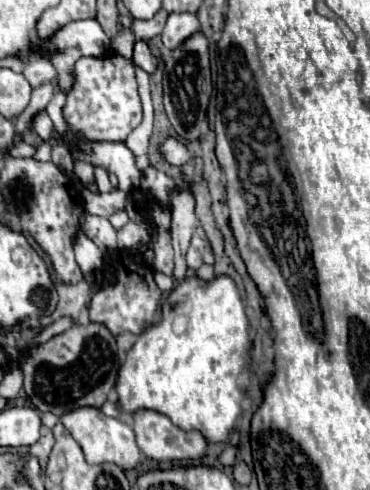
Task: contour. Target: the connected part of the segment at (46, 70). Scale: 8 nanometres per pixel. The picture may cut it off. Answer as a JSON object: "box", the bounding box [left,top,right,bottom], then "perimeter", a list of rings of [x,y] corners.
{"box":[24,58,56,88],"perimeter":[[[36,58],[36,60],[30,60],[26,64],[24,76],[26,76],[26,80],[30,82],[32,88],[38,88],[38,86],[42,86],[46,82],[52,82],[56,78],[56,70],[48,60]]]}

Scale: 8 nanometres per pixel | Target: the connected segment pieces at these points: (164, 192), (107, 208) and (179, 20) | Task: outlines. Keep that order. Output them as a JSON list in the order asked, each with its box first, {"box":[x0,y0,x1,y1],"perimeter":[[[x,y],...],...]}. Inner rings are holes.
[{"box":[140,166,178,208],"perimeter":[[[152,166],[146,168],[146,172],[144,172],[144,176],[142,176],[140,188],[150,190],[150,194],[152,194],[156,200],[162,200],[166,208],[170,206],[168,200],[172,200],[172,194],[178,190],[172,176],[164,174],[164,172],[160,172],[160,170],[152,168]],[[168,192],[170,192],[170,194],[168,194]]]},{"box":[82,188,130,218],"perimeter":[[[88,188],[82,190],[82,202],[84,202],[84,210],[88,214],[96,214],[96,216],[104,216],[108,218],[110,214],[114,214],[116,210],[124,208],[126,200],[130,198],[130,194],[116,190],[110,194],[100,194],[100,192],[92,192]]]},{"box":[162,14,200,50],"perimeter":[[[170,14],[168,22],[162,30],[162,42],[166,48],[174,50],[182,42],[186,42],[190,36],[194,36],[200,30],[200,22],[194,14]]]}]

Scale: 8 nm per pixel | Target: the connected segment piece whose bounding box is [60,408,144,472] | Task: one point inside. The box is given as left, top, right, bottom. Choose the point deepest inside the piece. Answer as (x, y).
(103, 439)

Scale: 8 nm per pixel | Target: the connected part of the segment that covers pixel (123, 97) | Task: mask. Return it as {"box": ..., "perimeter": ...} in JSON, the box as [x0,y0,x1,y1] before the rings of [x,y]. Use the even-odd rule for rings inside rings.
{"box":[52,54,142,148],"perimeter":[[[102,54],[102,56],[82,56],[74,66],[74,86],[68,92],[66,106],[64,106],[64,120],[66,120],[66,132],[60,136],[56,130],[52,136],[62,138],[62,142],[72,148],[74,140],[78,136],[86,138],[88,142],[124,142],[126,136],[142,122],[142,102],[136,86],[136,72],[132,60],[118,56],[118,54]]]}

